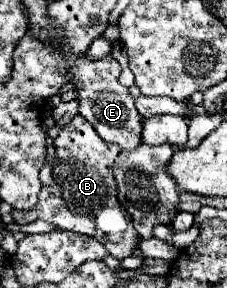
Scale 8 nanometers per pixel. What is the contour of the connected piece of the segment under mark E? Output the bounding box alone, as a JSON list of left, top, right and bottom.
[67,53,143,149]

